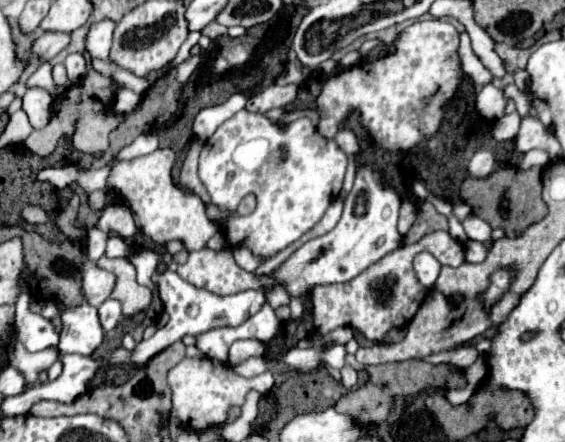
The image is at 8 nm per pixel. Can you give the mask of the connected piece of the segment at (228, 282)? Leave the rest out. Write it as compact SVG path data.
M204 248L198 252L190 252L186 264L178 266L178 276L184 278L186 282L190 282L192 286L208 290L216 296L232 296L236 292L260 288L260 284L264 284L264 280L272 280L272 272L270 274L254 274L254 272L242 270L234 260L232 248L222 248L222 250Z

